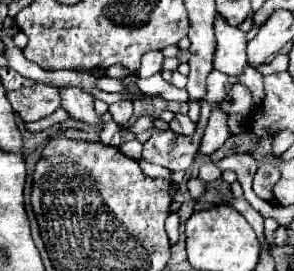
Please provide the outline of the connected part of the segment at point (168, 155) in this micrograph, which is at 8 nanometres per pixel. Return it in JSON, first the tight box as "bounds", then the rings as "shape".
{"bounds":[143,121,205,171],"shape":[[[199,121],[193,135],[177,135],[173,131],[155,131],[143,145],[143,159],[149,163],[167,167],[169,171],[185,171],[199,149],[201,137],[205,133],[203,121]]]}

